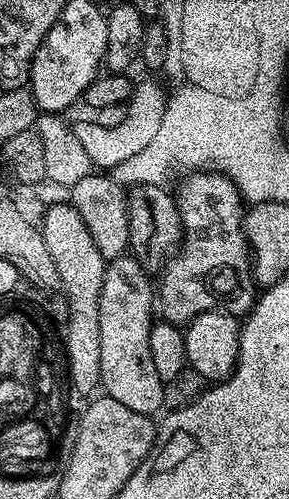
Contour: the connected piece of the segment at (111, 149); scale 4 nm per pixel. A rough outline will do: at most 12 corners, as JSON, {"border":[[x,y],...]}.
{"border":[[136,81],[116,127],[75,130],[92,167],[149,148],[167,107],[164,87]]}

